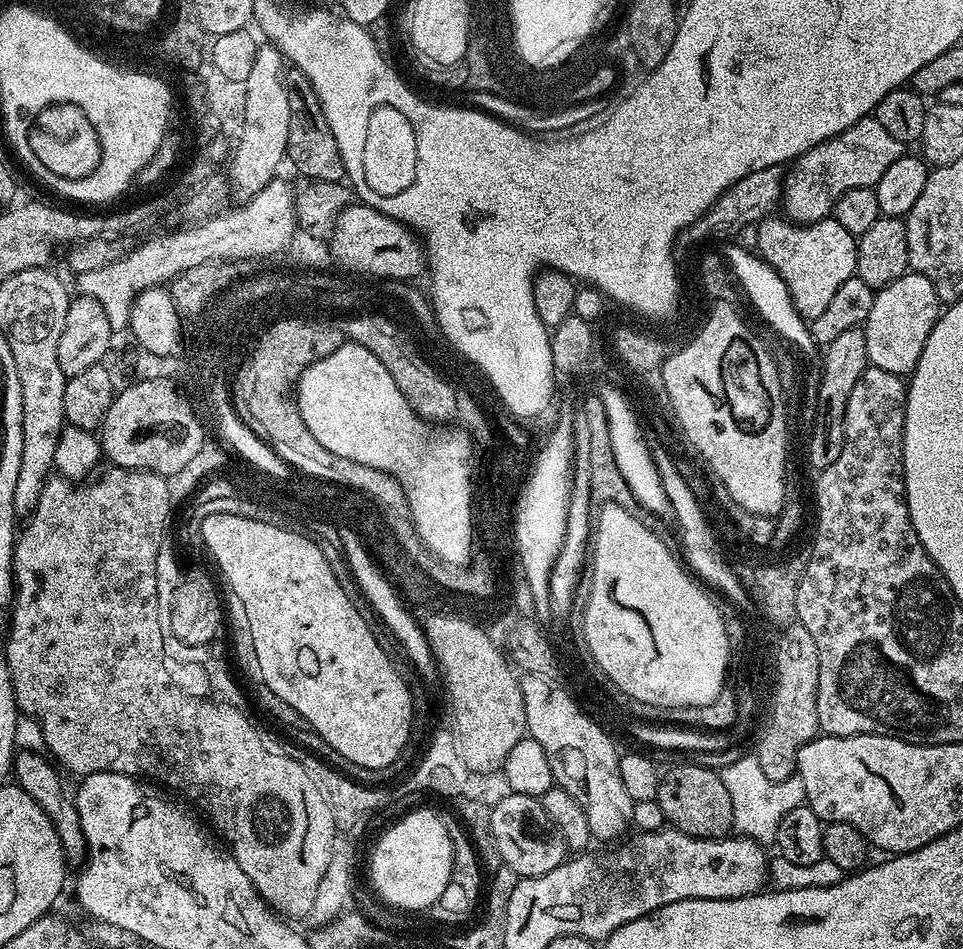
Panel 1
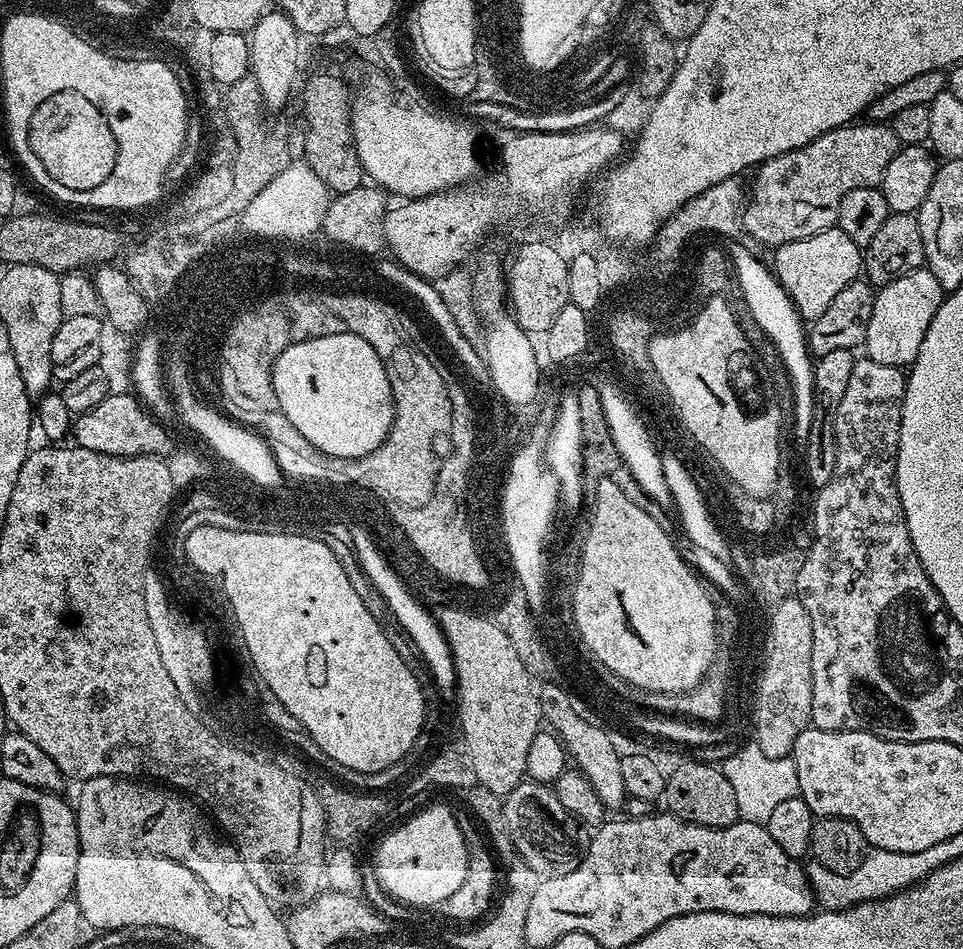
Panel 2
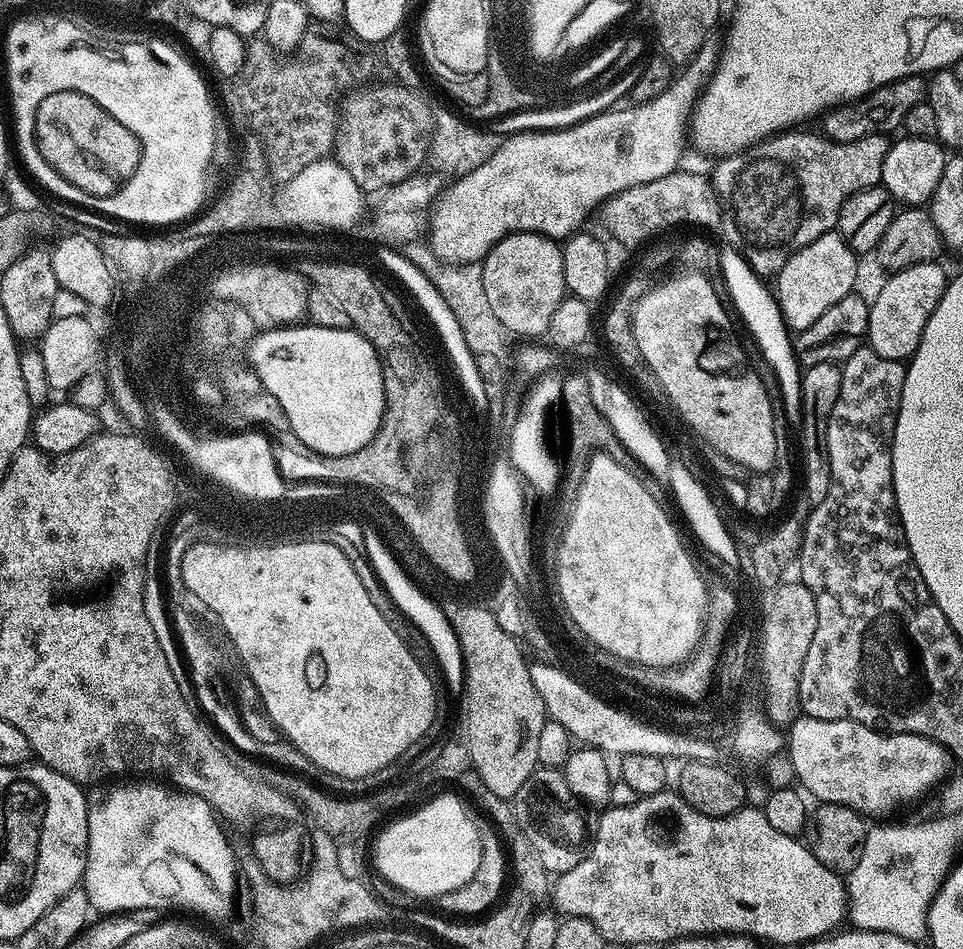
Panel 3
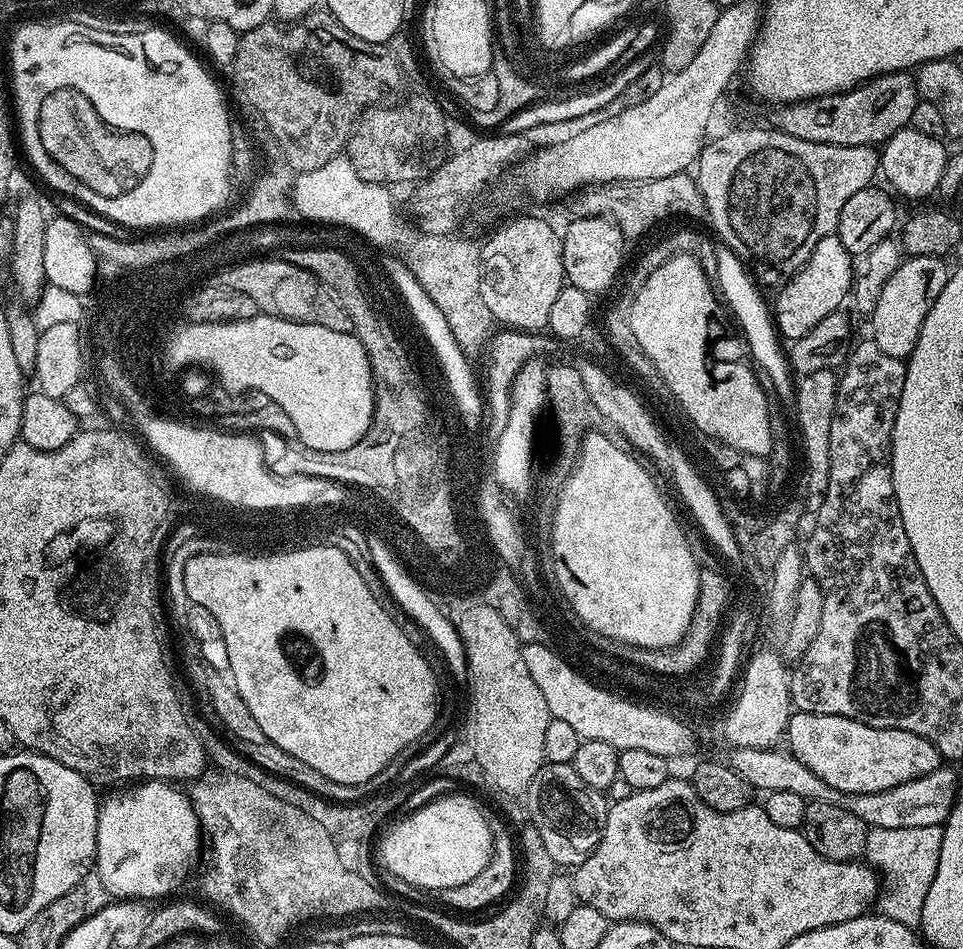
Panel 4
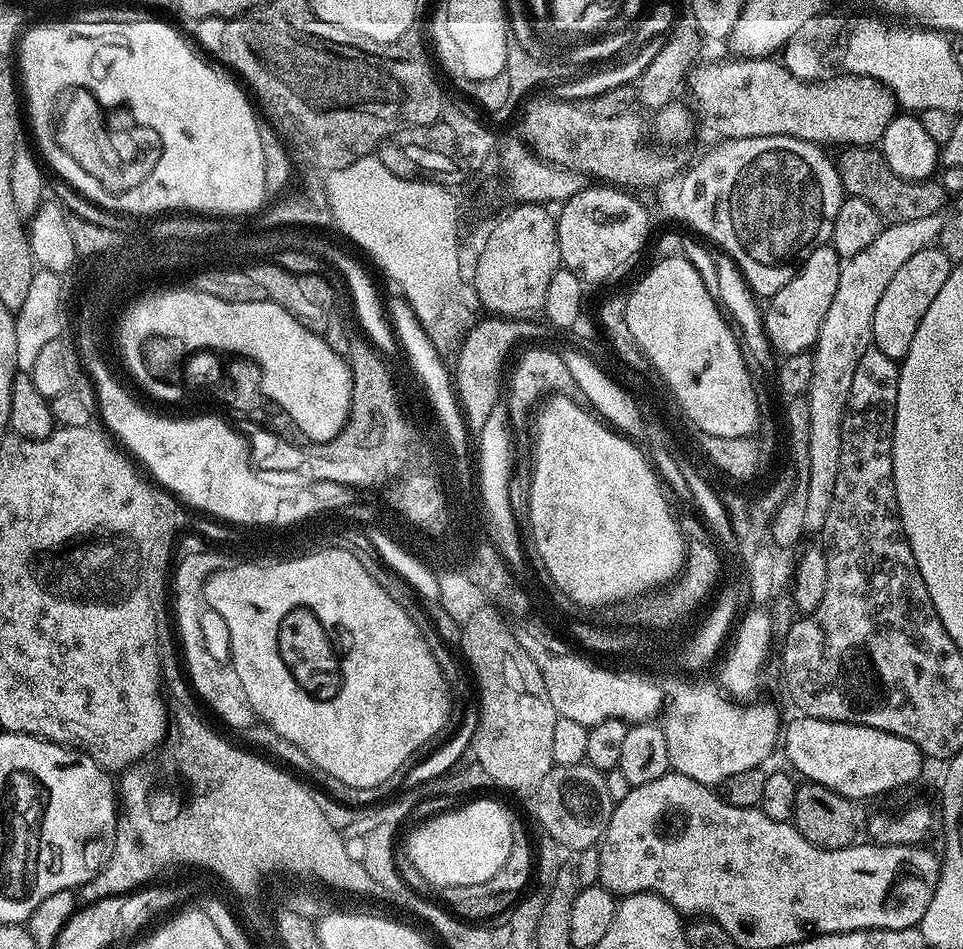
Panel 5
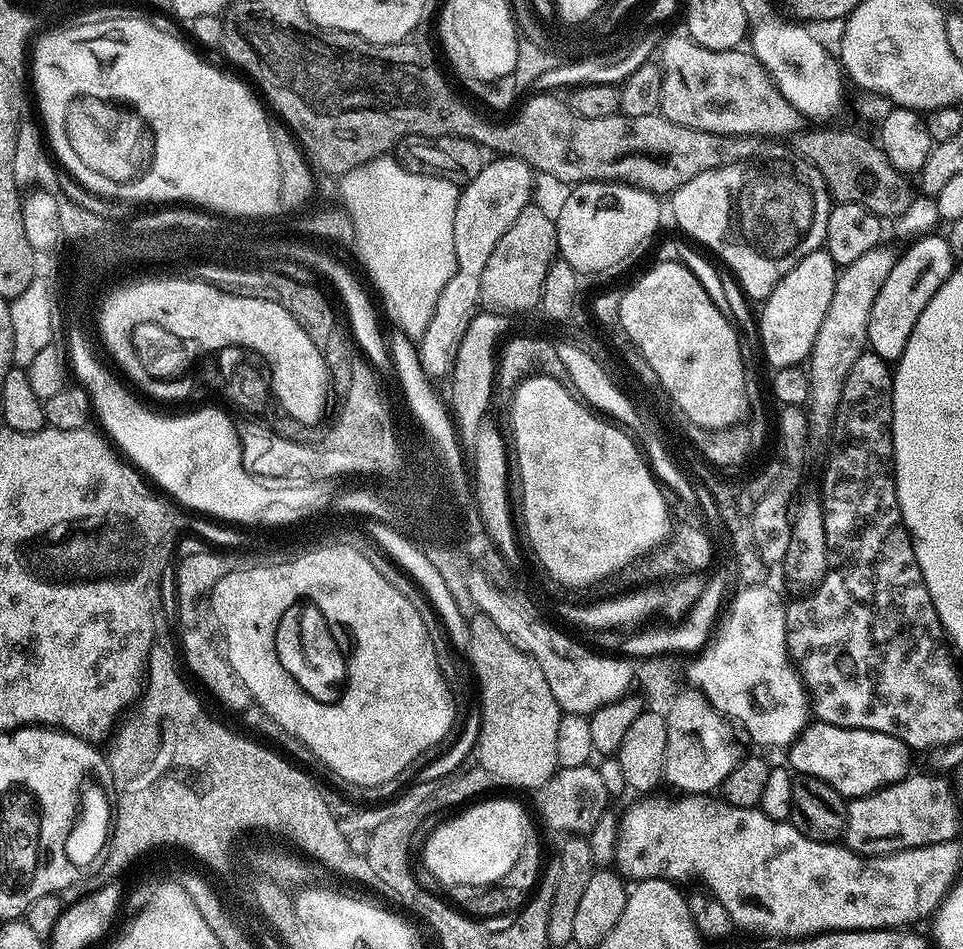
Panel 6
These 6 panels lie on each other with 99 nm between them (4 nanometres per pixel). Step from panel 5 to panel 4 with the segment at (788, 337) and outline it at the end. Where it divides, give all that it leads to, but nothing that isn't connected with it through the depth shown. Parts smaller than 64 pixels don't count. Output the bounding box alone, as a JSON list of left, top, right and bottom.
[774,234,854,342]

